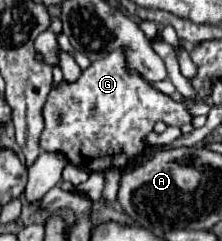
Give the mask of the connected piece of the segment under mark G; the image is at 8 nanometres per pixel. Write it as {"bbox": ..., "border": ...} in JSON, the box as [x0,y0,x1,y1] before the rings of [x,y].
{"bbox":[40,49,190,171],"border":[[[118,49],[104,59],[94,61],[86,71],[82,71],[80,79],[76,83],[62,83],[60,89],[52,87],[50,97],[44,105],[44,131],[40,137],[40,147],[44,151],[60,151],[66,155],[66,159],[86,171],[106,171],[108,167],[122,169],[126,167],[136,155],[140,155],[146,147],[144,137],[152,131],[156,121],[164,121],[166,125],[184,125],[190,123],[190,115],[182,103],[172,101],[172,97],[166,97],[158,93],[150,83],[146,83],[138,75],[130,75],[126,71],[124,53]]]}

